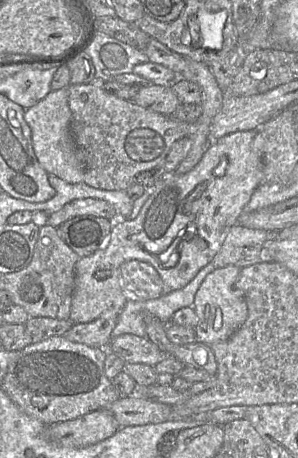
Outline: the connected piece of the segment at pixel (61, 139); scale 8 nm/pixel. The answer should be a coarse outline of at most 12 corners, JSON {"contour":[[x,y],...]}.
{"contour":[[68,87],[24,112],[40,166],[82,183]]}

